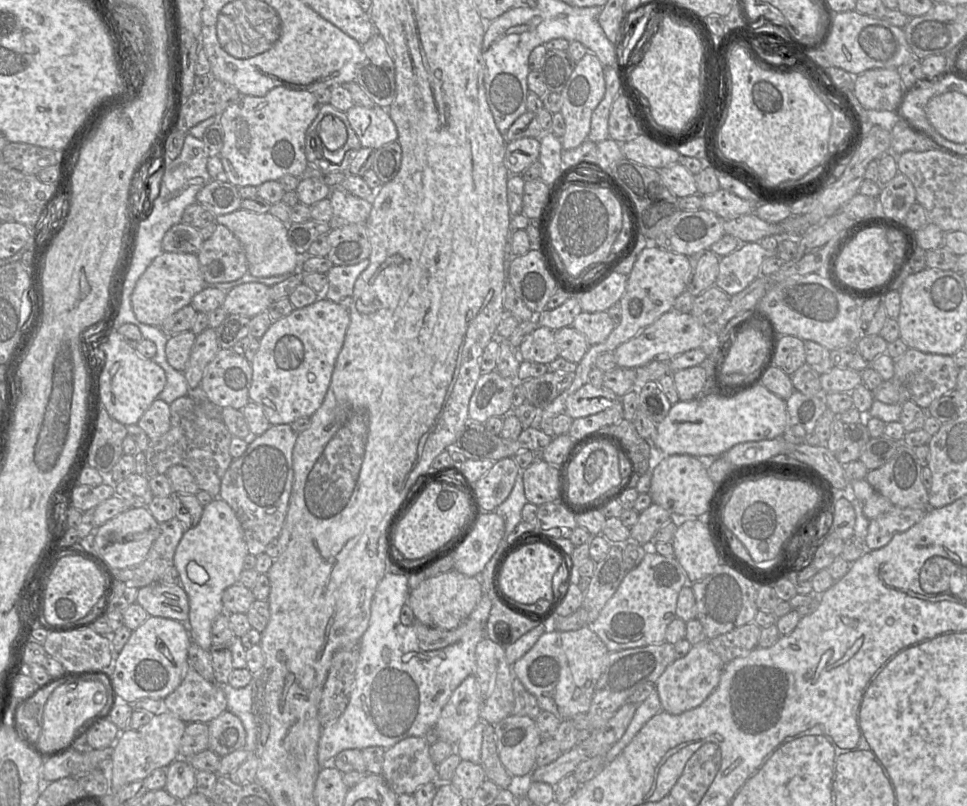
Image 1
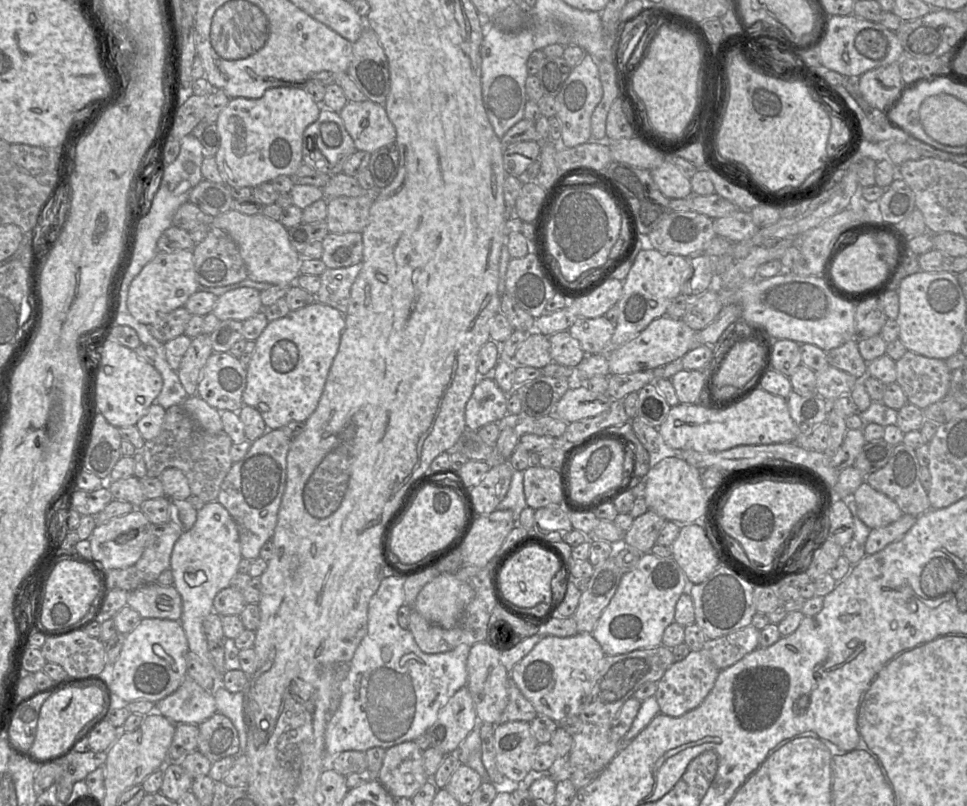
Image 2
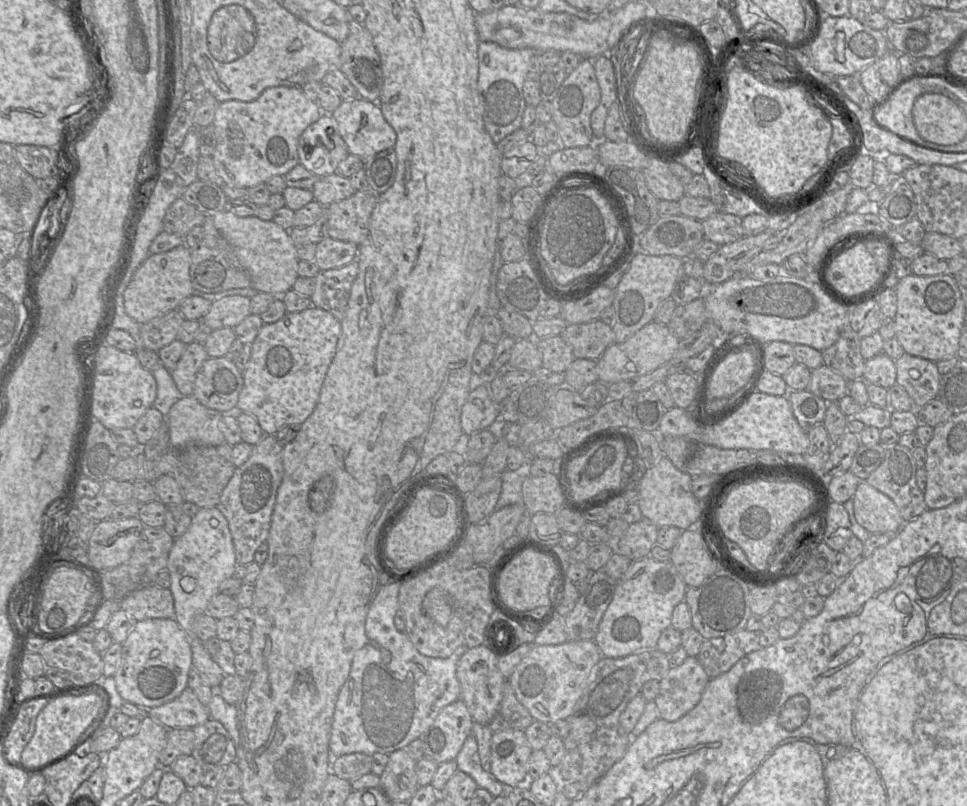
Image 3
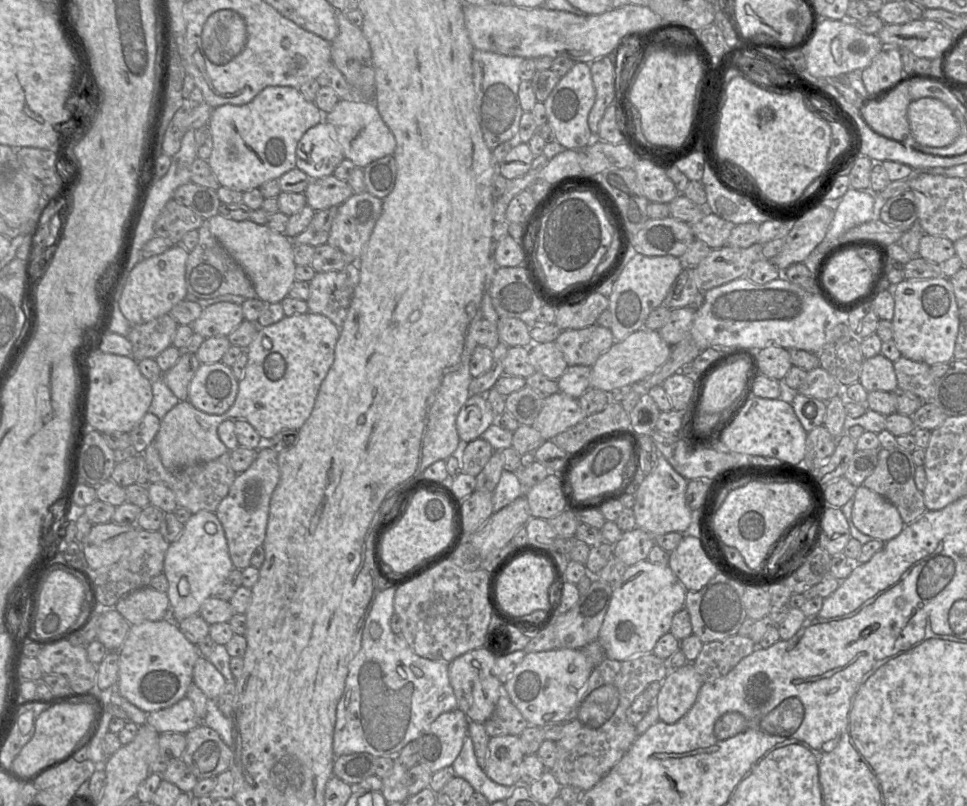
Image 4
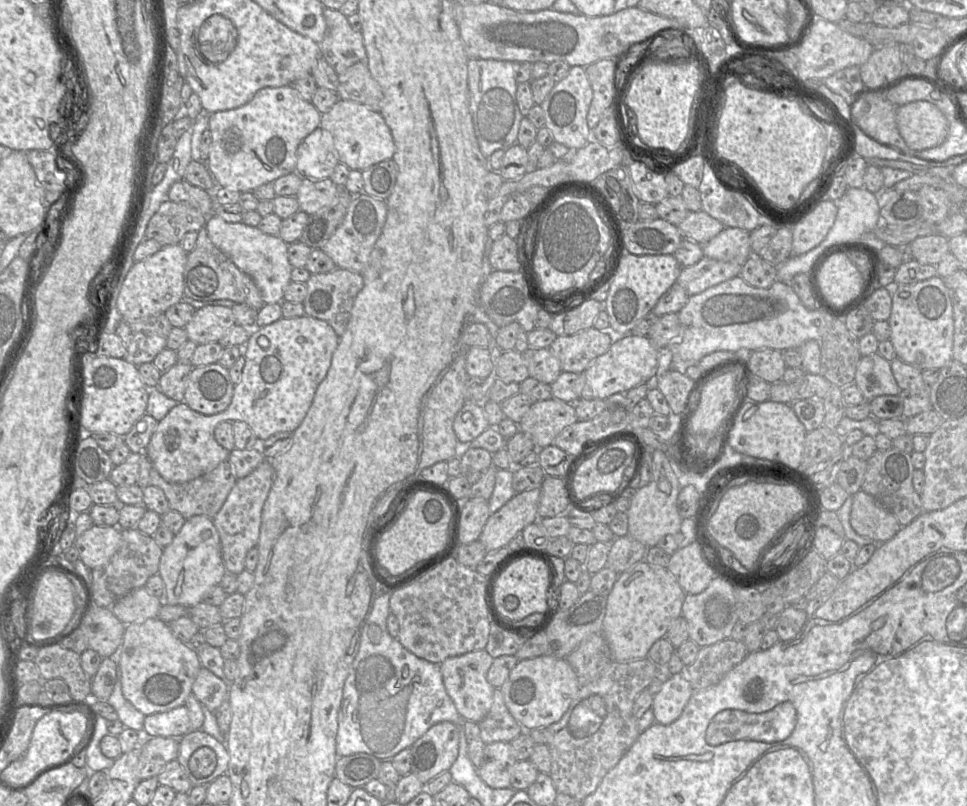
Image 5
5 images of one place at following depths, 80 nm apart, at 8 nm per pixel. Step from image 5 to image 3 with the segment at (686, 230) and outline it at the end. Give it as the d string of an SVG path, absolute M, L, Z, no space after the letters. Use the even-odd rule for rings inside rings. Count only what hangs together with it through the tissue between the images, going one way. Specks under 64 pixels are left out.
M716 212L702 221L702 228L703 228L704 238L715 242L719 246L723 246L725 244L734 242L742 237L749 237L749 236L743 236L742 218L733 214Z

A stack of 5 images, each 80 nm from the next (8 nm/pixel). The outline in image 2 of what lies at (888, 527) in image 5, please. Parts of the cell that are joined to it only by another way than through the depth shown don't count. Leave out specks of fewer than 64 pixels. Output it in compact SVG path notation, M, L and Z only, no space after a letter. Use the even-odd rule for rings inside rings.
M863 482L853 493L859 519L870 529L887 526L902 515L898 505L885 494Z

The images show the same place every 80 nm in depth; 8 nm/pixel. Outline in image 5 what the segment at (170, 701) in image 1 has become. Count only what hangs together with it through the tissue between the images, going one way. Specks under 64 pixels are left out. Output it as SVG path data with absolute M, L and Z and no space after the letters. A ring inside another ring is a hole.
M184 705L147 715L144 719L144 732L149 737L163 736L179 739L190 731L191 722Z

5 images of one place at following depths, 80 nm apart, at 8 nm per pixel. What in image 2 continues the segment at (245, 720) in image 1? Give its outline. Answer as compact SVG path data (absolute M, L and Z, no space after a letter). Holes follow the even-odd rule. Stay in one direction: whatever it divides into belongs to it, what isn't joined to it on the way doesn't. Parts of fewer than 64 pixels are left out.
M225 687L214 692L217 713L228 717L238 732L241 753L245 753L247 735L244 725L244 692L231 693Z

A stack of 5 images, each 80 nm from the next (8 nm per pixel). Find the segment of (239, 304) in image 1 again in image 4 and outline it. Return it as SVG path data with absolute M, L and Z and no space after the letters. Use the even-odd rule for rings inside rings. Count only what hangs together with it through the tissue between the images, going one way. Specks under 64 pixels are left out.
M218 302L203 308L201 315L191 324L194 333L203 338L228 336L244 320L241 305Z

